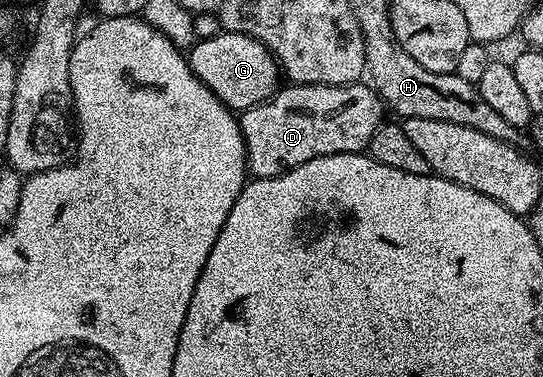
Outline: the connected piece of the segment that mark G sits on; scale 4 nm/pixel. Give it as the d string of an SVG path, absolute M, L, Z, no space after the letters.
M219 30L216 36L196 39L189 49L189 59L193 74L197 74L197 78L217 94L219 101L232 110L253 108L281 87L279 61L257 38L244 32Z

